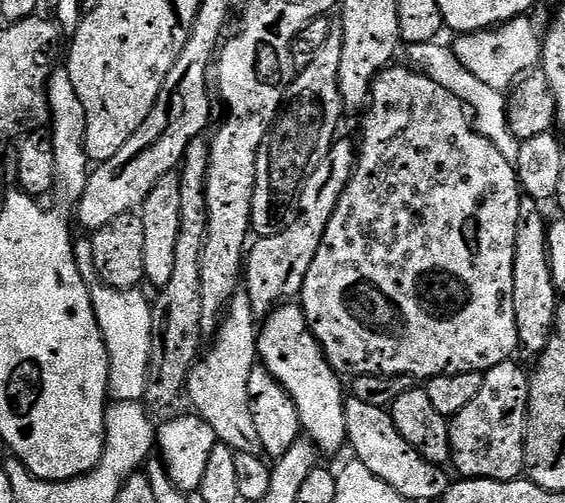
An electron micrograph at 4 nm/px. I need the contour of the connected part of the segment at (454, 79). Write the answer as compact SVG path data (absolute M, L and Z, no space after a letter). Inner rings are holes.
M430 43L408 46L407 52L409 52L410 59L414 61L412 64L426 77L433 77L435 83L439 83L439 87L447 87L447 91L451 91L451 95L459 98L462 105L471 114L471 121L477 132L482 133L491 143L495 143L495 147L499 147L503 159L517 162L521 142L518 141L509 126L506 94L500 90L491 89L480 79L477 79L475 75L471 75L471 72L467 71L467 68L463 67L463 64L453 54L452 48L448 44L441 44Z

